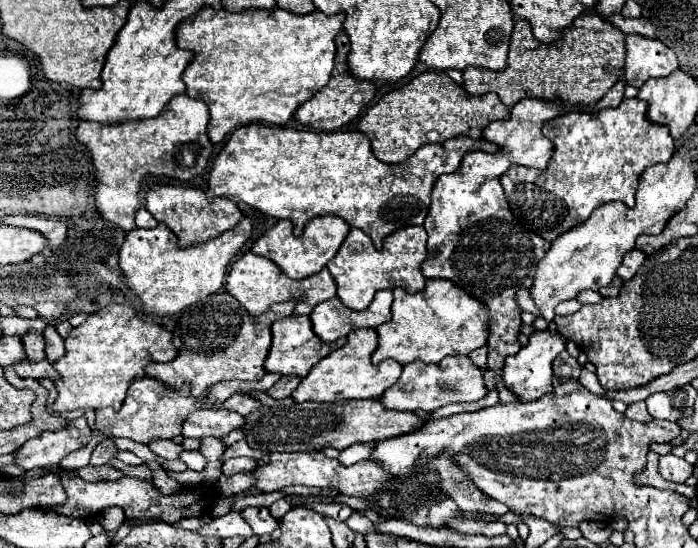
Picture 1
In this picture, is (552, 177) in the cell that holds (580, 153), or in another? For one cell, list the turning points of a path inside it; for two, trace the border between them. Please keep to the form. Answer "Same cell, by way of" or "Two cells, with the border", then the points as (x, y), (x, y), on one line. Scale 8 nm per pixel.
Same cell, by way of (565, 162)

